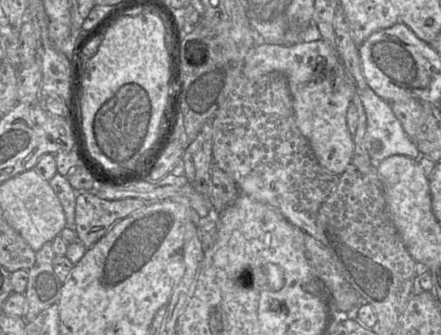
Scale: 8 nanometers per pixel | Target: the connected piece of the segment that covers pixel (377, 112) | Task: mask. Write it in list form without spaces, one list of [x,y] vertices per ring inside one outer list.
[[[369,86],[359,92],[359,97],[366,115],[365,147],[374,165],[378,165],[392,155],[403,155],[412,159],[423,156],[394,115],[390,103],[376,95]]]

